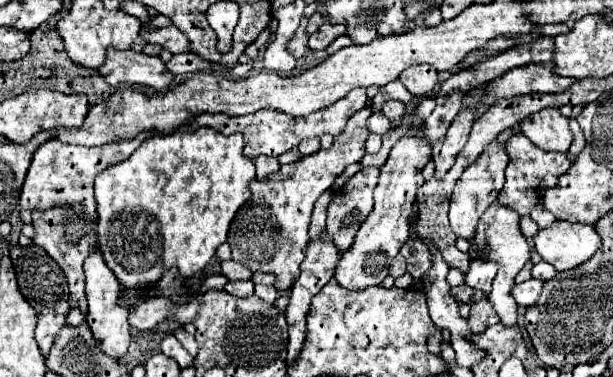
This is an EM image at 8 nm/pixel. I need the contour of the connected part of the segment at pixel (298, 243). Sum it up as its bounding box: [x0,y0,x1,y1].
[228,108,372,292]

